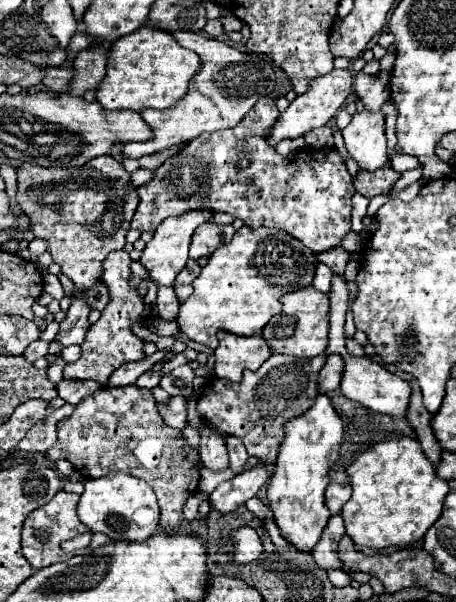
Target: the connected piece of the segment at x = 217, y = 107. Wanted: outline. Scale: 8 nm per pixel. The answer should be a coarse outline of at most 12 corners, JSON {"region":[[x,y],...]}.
{"region":[[172,32],[202,66],[176,106],[140,116],[130,158],[232,128],[276,90],[274,66],[200,32]]}

